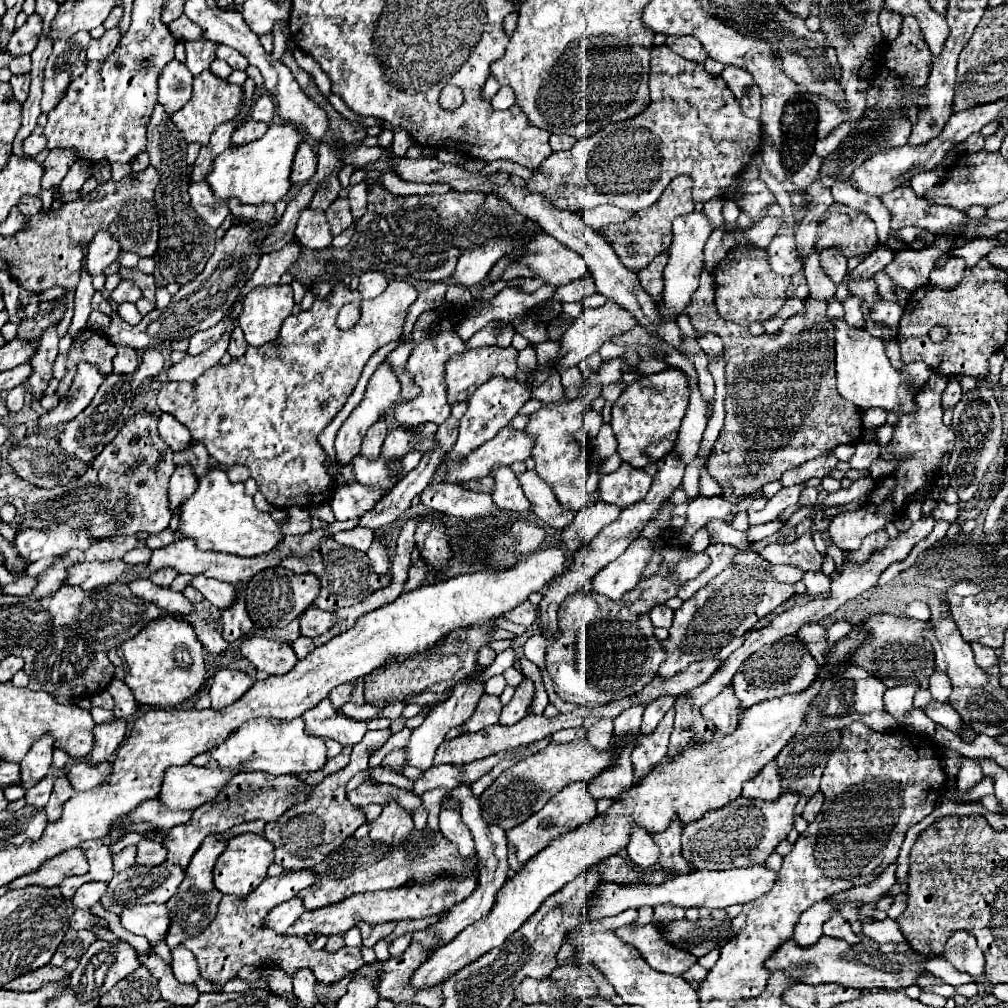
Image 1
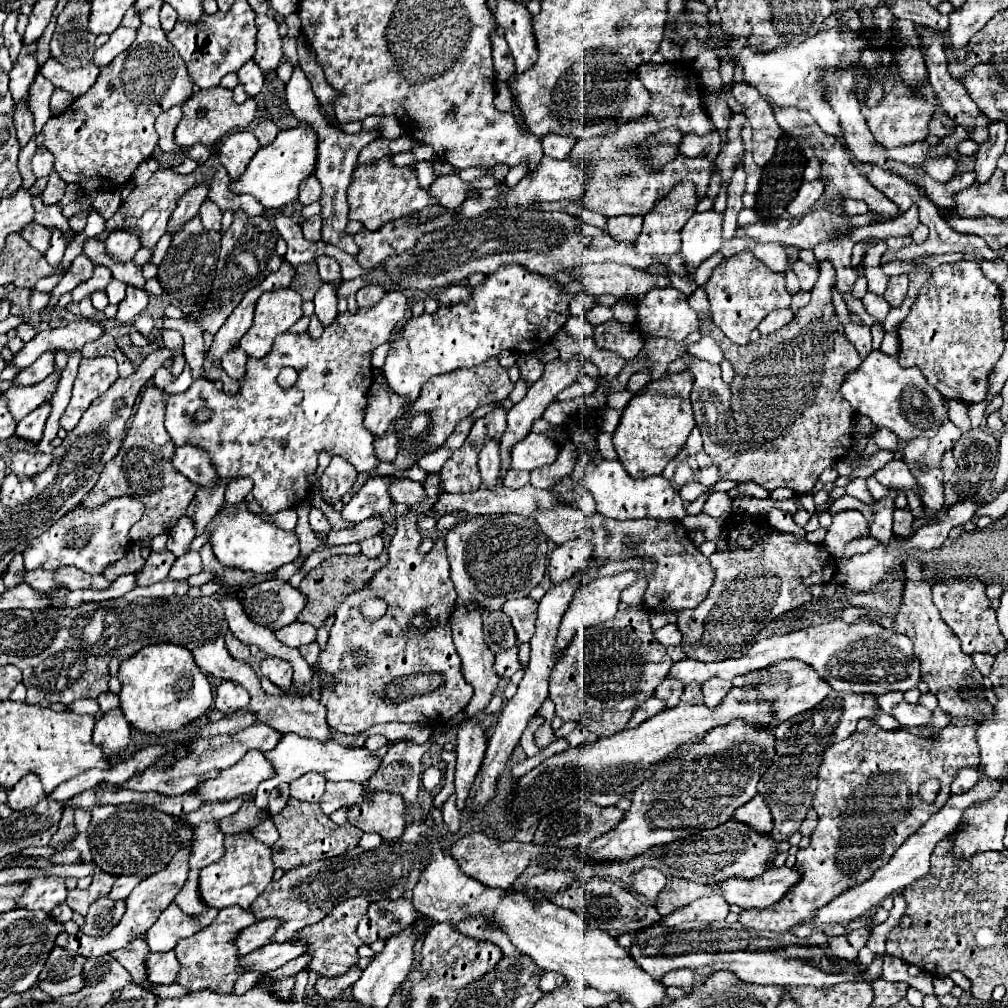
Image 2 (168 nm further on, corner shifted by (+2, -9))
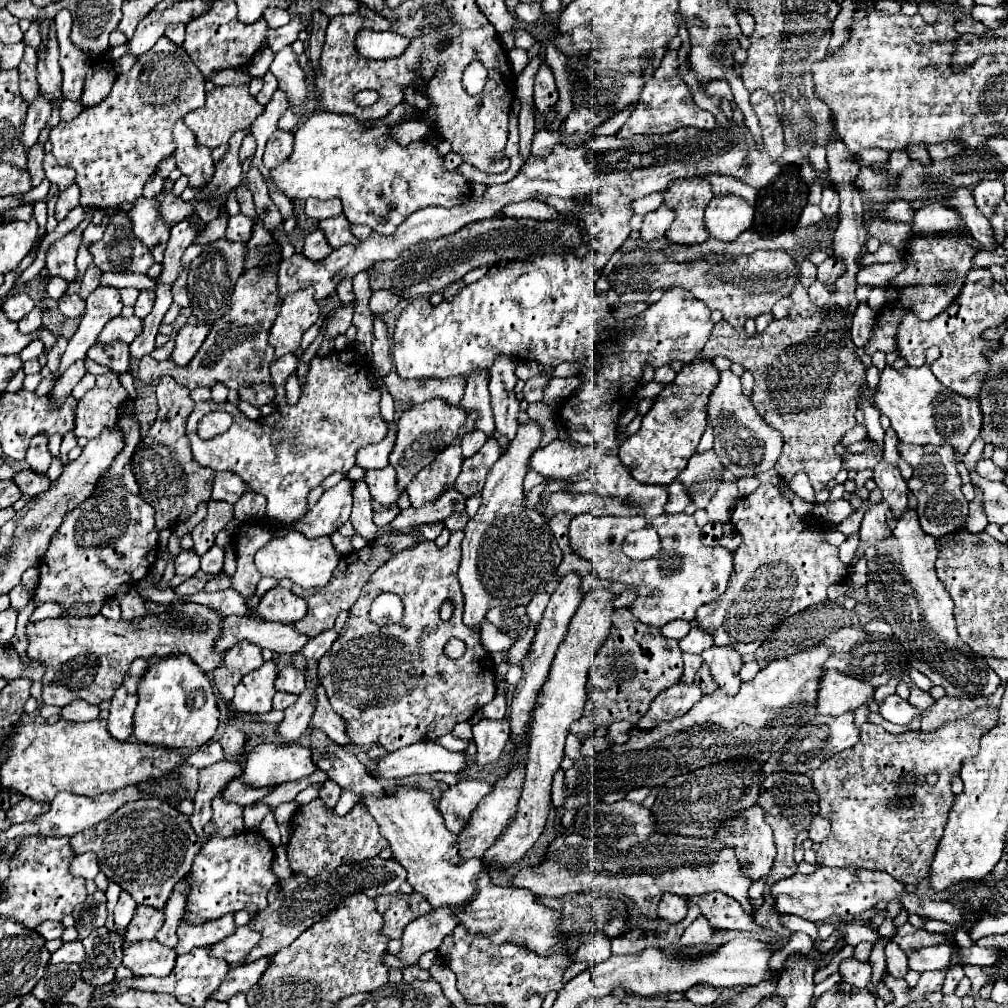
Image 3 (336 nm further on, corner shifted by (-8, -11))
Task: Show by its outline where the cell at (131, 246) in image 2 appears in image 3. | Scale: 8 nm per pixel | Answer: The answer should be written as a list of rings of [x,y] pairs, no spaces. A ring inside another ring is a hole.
[[[140,197],[136,201],[136,207],[128,215],[132,219],[134,235],[138,235],[138,239],[142,239],[142,243],[150,247],[154,261],[162,263],[164,249],[170,239],[170,227],[158,213],[158,201]]]

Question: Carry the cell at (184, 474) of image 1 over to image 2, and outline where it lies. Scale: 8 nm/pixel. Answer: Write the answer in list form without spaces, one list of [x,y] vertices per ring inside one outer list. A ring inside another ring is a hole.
[[[182,515],[178,523],[168,531],[168,551],[172,551],[176,557],[184,555],[194,535],[196,535],[196,527],[194,527],[192,517]]]

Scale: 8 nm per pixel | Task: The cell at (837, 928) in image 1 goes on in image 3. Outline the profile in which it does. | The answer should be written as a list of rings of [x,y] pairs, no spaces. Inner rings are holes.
[[[844,959],[840,963],[840,975],[842,975],[842,981],[844,983],[850,983],[854,987],[868,987],[870,983],[870,963],[860,963],[860,961],[854,961],[854,959]]]

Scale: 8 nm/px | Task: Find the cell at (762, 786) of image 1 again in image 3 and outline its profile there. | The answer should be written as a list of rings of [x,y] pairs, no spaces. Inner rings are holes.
[[[752,805],[744,809],[742,813],[736,813],[734,819],[728,819],[714,835],[714,841],[718,841],[722,847],[732,847],[736,853],[736,859],[744,867],[744,875],[754,883],[762,877],[766,877],[772,869],[776,847],[770,827],[766,827],[766,821],[762,819],[762,809],[758,805]]]

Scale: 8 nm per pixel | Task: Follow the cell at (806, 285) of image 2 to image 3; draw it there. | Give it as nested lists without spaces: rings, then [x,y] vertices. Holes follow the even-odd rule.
[[[828,257],[820,267],[818,267],[818,281],[820,283],[836,283],[836,279],[844,273],[844,263],[842,259]]]

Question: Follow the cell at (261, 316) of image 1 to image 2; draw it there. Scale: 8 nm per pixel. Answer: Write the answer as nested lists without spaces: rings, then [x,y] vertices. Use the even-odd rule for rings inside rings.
[[[294,289],[262,293],[254,307],[254,323],[240,339],[248,357],[264,357],[276,339],[302,317],[302,297]]]

